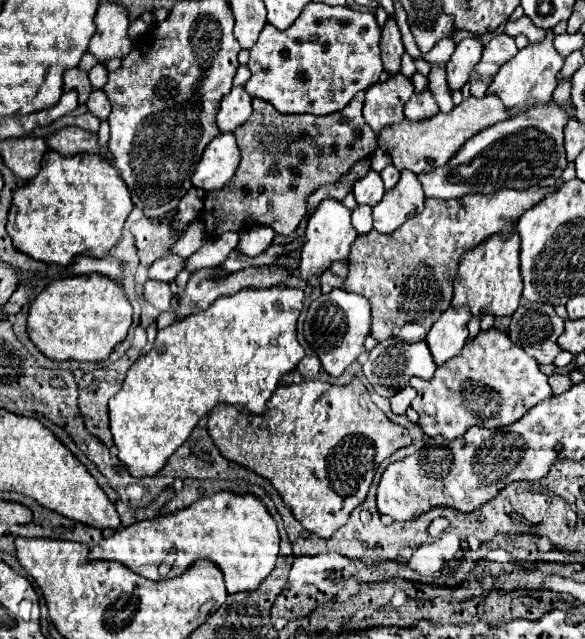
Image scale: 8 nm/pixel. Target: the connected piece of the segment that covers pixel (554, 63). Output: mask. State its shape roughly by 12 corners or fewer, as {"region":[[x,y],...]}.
{"region":[[553,30],[505,62],[487,88],[505,108],[549,102],[563,58]]}

